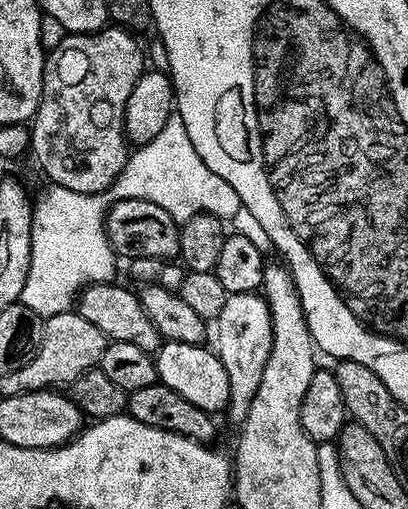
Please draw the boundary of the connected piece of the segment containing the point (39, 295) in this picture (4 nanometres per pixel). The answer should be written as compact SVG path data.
M175 111L150 143L129 152L126 167L107 193L82 194L53 184L47 188L32 210L30 271L19 299L19 304L30 307L30 311L45 319L69 312L77 304L81 289L115 278L118 258L110 247L104 226L110 202L146 199L146 203L158 203L177 223L199 213L227 219L242 209L234 187L202 163L202 155L194 151L194 143L190 143L190 135L186 135L186 123L182 123Z

